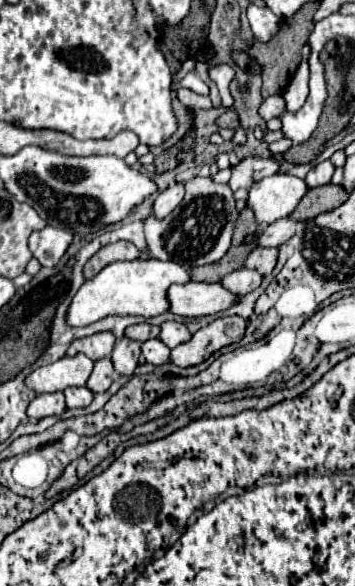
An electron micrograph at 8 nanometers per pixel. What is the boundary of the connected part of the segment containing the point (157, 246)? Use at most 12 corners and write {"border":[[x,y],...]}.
{"border":[[209,176],[159,222],[145,220],[153,258],[187,268],[227,254],[239,208]]}

